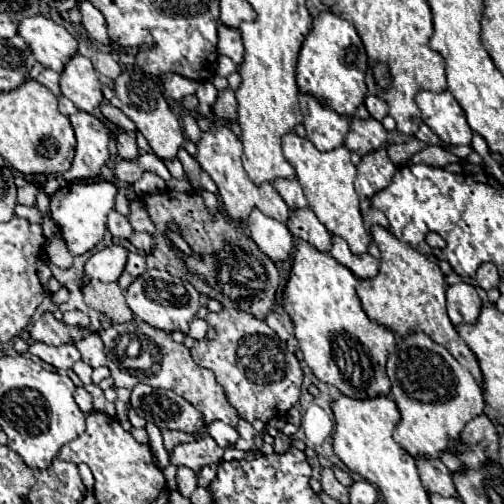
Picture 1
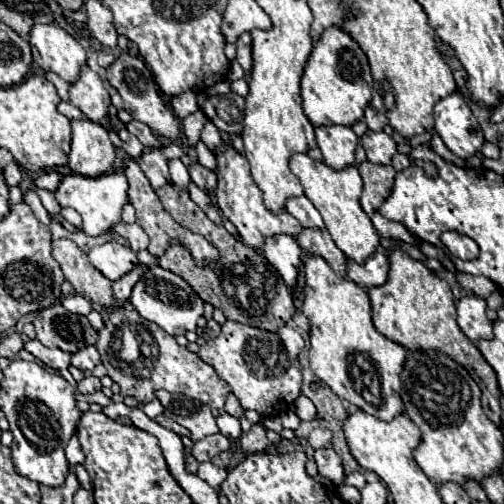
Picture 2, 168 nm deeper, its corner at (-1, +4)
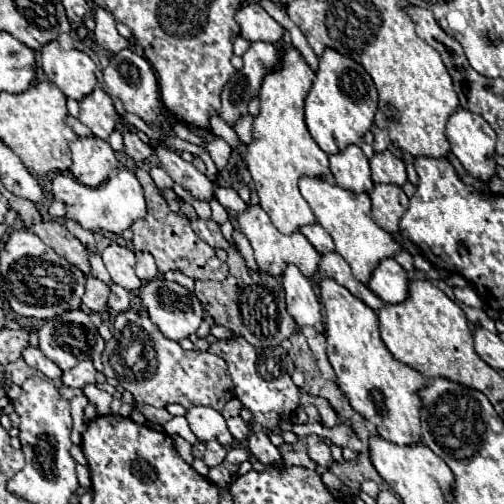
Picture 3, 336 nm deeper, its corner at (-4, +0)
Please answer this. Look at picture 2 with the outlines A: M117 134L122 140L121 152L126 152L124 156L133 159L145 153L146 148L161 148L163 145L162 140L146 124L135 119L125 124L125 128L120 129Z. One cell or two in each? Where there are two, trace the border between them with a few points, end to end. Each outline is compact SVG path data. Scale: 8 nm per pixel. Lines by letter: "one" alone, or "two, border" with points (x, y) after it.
A: two, border (124, 128), (135, 137), (145, 148)

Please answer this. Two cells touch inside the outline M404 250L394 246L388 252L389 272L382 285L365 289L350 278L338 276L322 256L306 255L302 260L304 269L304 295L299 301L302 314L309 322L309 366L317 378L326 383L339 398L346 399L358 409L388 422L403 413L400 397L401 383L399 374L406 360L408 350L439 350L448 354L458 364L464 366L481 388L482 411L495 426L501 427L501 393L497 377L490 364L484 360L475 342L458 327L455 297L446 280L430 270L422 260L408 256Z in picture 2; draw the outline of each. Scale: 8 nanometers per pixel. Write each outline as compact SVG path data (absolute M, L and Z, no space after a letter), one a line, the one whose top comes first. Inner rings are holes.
M392 247L387 254L390 268L386 282L367 289L376 330L386 338L405 346L407 350L439 350L464 366L481 388L482 411L495 426L501 427L501 393L497 377L476 348L475 342L469 340L458 327L455 297L448 282L440 278L434 270L430 270L422 260L408 255L401 248Z
M304 256L302 267L305 286L299 307L309 322L309 366L313 374L358 409L386 422L394 419L403 413L399 374L408 350L376 330L367 289L338 276L322 256Z

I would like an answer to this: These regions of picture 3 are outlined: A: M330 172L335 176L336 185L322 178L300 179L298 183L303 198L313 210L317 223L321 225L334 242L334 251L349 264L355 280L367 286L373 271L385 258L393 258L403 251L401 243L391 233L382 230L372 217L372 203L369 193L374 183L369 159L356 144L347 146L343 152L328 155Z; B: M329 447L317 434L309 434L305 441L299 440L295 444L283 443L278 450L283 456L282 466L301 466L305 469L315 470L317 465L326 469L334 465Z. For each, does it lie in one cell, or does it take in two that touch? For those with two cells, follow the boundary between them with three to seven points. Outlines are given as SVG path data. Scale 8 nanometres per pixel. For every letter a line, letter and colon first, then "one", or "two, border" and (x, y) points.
A: two, border (336, 185), (338, 184), (344, 189), (351, 191), (364, 192), (368, 195)
B: two, border (305, 441), (307, 454), (318, 464)

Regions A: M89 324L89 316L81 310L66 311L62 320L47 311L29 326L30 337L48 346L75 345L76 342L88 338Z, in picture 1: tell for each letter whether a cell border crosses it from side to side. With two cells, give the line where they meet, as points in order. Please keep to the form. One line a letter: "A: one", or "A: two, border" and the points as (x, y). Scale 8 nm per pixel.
A: two, border (62, 321), (75, 324), (88, 328)

